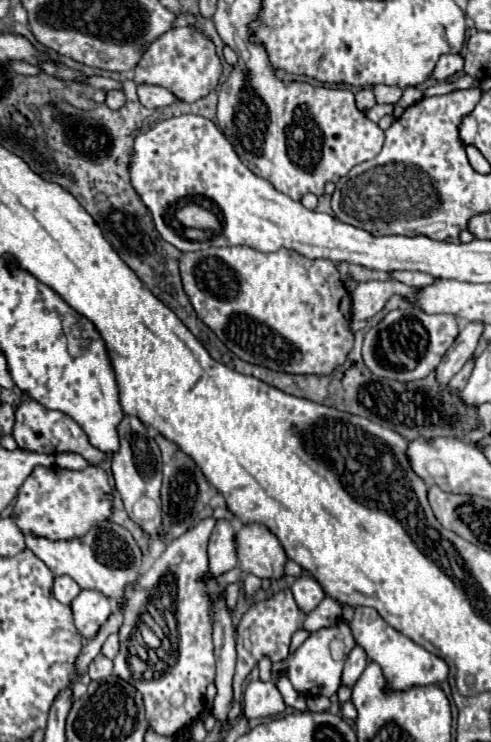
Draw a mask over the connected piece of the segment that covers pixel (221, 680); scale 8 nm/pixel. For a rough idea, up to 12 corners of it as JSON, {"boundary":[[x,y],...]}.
{"boundary":[[224,601],[214,605],[216,699],[226,719],[236,665],[236,633]]}

